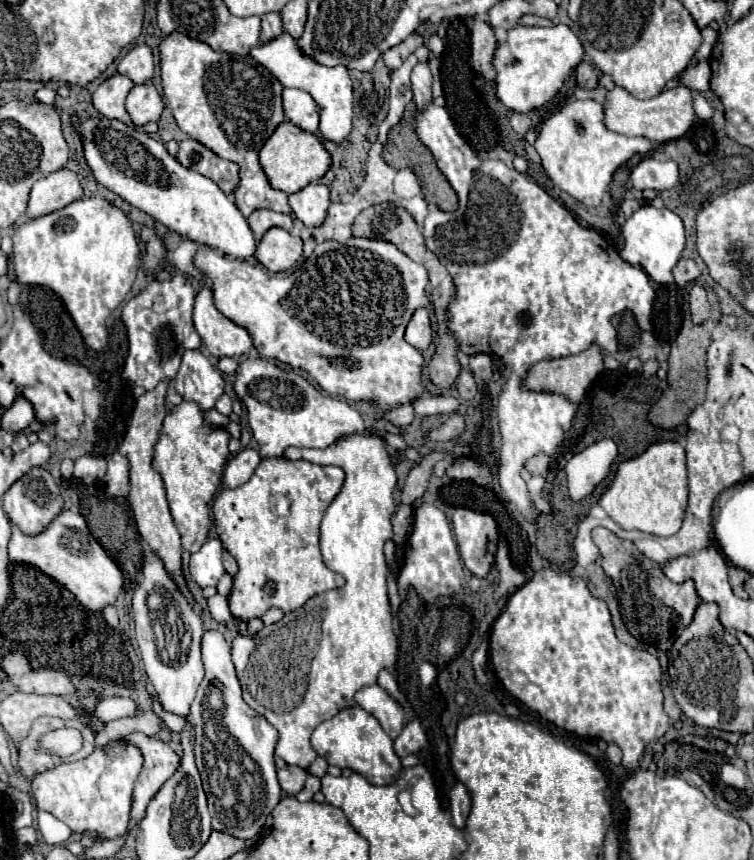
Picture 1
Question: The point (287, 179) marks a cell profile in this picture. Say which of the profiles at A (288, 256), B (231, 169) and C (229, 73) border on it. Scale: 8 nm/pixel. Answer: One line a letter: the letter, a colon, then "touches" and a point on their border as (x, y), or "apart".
A: apart
B: apart
C: touches (261, 164)

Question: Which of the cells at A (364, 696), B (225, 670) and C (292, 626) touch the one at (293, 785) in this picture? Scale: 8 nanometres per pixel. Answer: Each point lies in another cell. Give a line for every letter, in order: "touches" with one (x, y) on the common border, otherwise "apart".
A: apart
B: touches (279, 783)
C: touches (298, 766)

